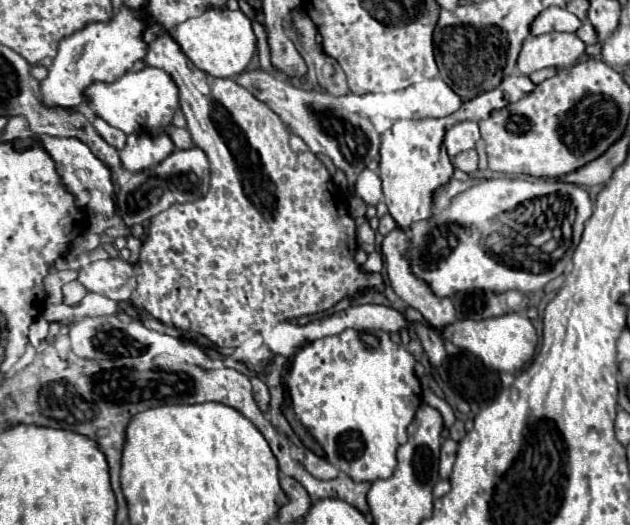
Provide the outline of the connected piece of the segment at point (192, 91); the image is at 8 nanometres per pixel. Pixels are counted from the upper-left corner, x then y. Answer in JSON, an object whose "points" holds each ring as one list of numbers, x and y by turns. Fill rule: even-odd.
{"points":[[151,23,147,29,145,29,145,33,143,33,143,41,147,43,147,55,145,55,145,63,147,65,151,65,151,67,159,67,159,69,163,69,163,71,167,71,171,77,173,77,173,81,177,83,177,87,179,87,179,93,181,93,181,109,183,109,183,113,185,113,185,119,187,119,187,129,189,129,189,133,191,133,191,137,193,137,193,143,197,145,197,147,201,147,205,153,207,153,207,157,209,157,209,163,211,163,211,187,209,187,209,193,205,195,205,197,201,197,201,199,197,199,197,201,191,201,191,203,177,203,177,205,171,205,167,211,163,211,163,213,159,213,159,215,155,215,153,219,151,219,151,227,149,227,149,233,147,233,147,237,145,237,145,241,143,241,143,247,141,247,141,257,139,257,139,261,137,261,137,265,135,265,135,273,137,273,137,289,135,289,135,293,131,295,131,303,137,307,137,309,143,309,143,311,147,311,149,315,153,315,154,318,141,318,140,321,142,323,142,327,138,327,138,331,126,332,128,335,133,337,138,342,144,344,146,346,146,351,138,356,138,357,117,357,117,359,91,359,91,360,83,360,83,361,105,361,105,365,107,367,123,367,123,365,129,365,131,369,151,369,153,365,149,365,150,361,150,352,163,352,163,337,167,335,167,337,185,337,183,332,189,332,189,339,202,347,212,348,213,343,217,345,217,347,238,347,241,346,243,341,247,341,253,337,259,329,261,329,261,325,265,323,265,329,260,331,259,333,263,333,263,331,267,331,267,329,271,329,271,327,275,327,277,323,281,323,281,321,291,321,292,319,299,319,299,317,307,317,307,315,317,315,317,313,321,313,333,307,333,305,337,305,337,301,341,301,341,299,345,299,345,297,349,297,349,299,353,300,355,296,359,294,359,289,370,289,376,292,382,292,384,290,384,281,383,277,381,277,381,273,367,273,367,271,363,271,363,267,361,265,357,265,355,263,355,257,353,257,353,249,351,249,351,245,349,242,357,242,356,241,356,224,354,219,349,215,348,211,348,203,346,195,341,192,333,183,331,183,331,175,327,173,327,169,325,169,325,165,313,155,313,153,295,153,295,151,291,151,291,147,289,147,289,131,283,127,283,121,279,119,279,115,277,113,273,113,263,101,257,101,245,87,241,87,241,85,237,85,235,83,235,79,233,77,211,77,209,73,205,73,205,71,201,71,201,69,197,69,191,61,189,61,189,57,181,51,181,47,179,47,179,43,171,37,171,33,167,31,167,29,163,29,159,23]]}

